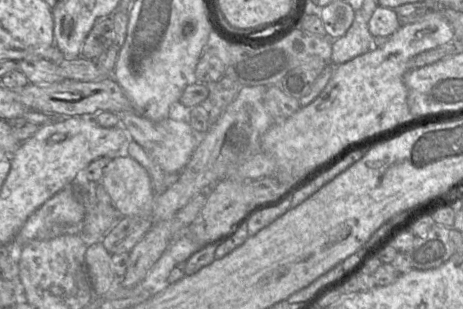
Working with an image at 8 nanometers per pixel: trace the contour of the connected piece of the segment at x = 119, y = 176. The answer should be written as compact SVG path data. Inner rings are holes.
M132 157L112 159L100 183L123 217L152 213L157 195L147 170Z

